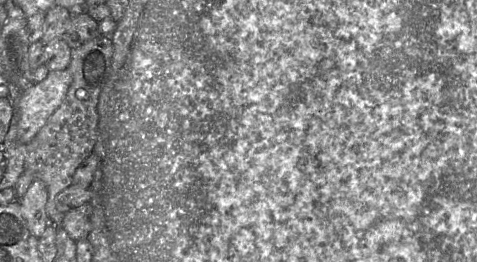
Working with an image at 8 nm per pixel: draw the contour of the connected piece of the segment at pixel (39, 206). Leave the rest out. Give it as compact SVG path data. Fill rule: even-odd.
M35 179L26 194L20 200L22 213L32 235L40 238L49 224L46 211L48 189L46 184Z

